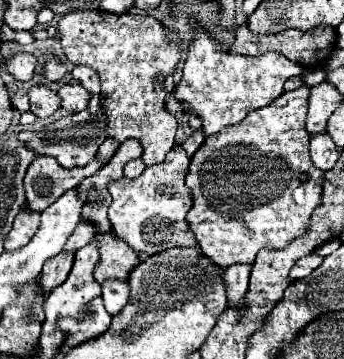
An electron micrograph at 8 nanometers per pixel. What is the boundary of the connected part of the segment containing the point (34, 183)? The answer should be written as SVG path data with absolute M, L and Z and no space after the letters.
M37 155L25 175L25 195L27 195L25 209L39 211L39 213L45 211L65 191L77 187L85 177L93 175L95 171L99 171L105 165L107 165L107 161L101 161L95 157L85 167L65 169L53 157Z

